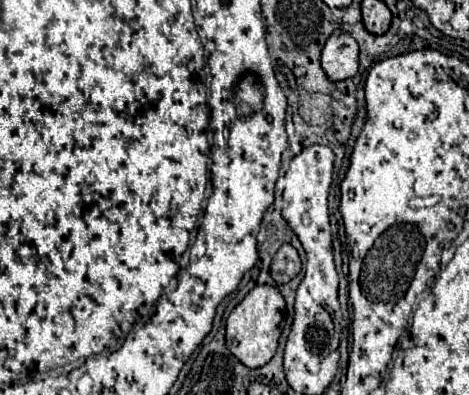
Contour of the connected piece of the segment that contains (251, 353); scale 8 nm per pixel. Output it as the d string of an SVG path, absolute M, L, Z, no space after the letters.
M256 285L230 313L226 321L226 345L234 357L238 357L246 367L258 369L266 365L276 349L278 349L278 339L282 333L284 325L284 311L286 311L286 301L282 293L272 287L272 285Z

